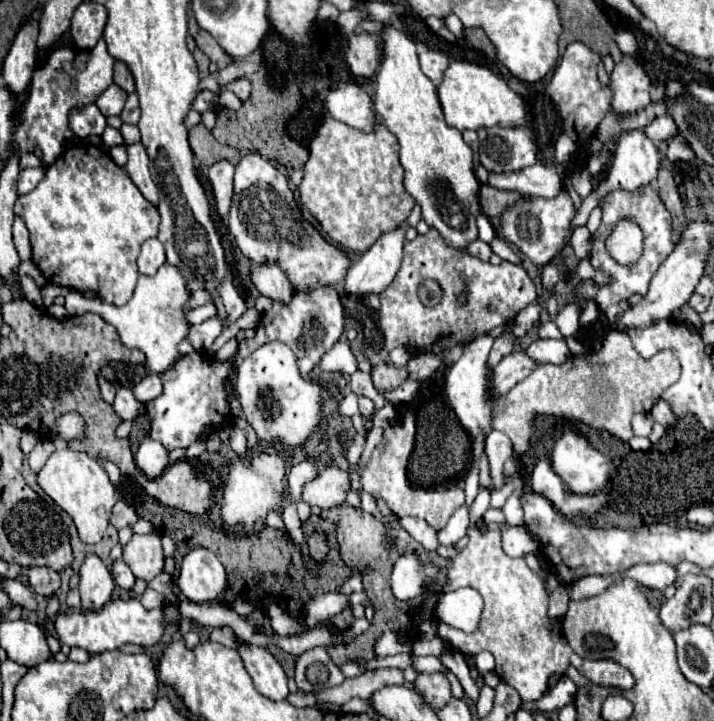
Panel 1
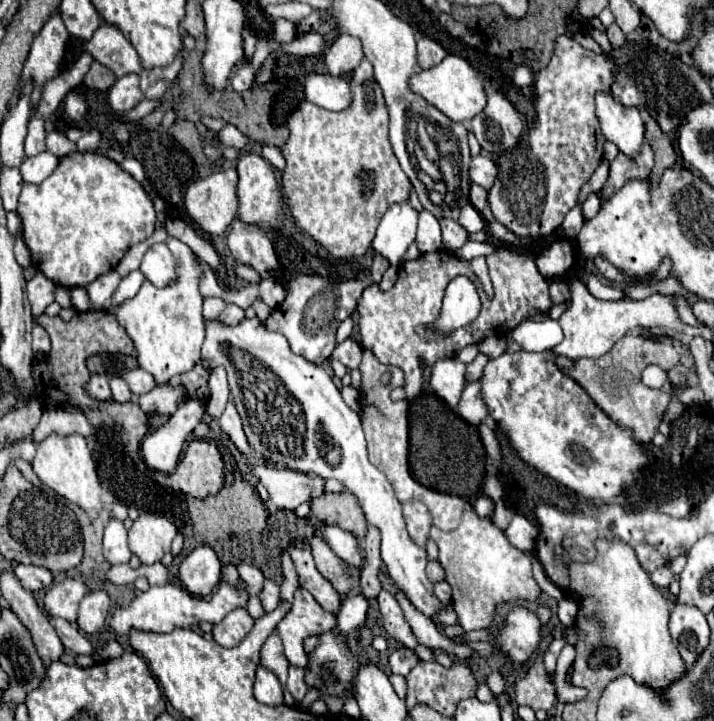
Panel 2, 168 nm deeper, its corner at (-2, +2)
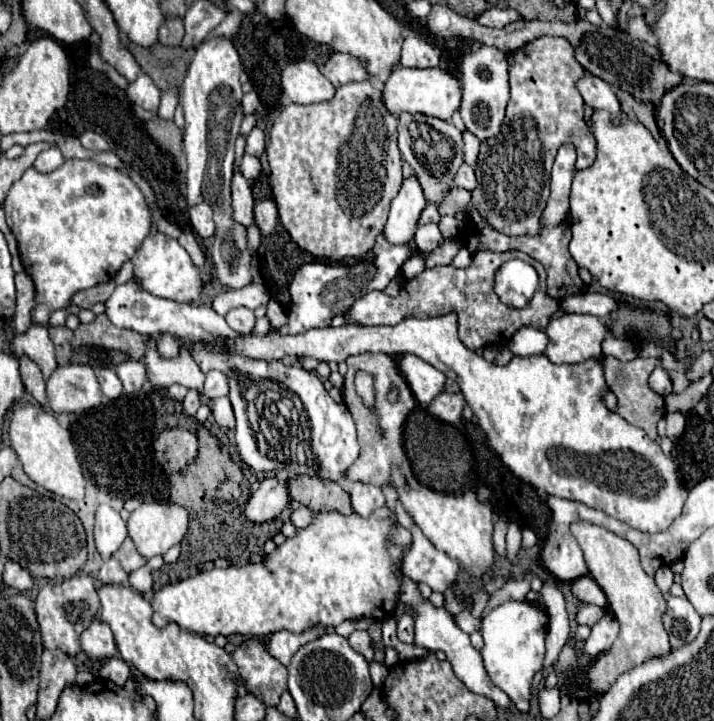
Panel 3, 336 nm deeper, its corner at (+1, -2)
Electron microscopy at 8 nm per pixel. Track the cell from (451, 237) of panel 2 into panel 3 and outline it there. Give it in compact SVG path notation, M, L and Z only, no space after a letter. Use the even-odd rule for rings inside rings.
M429 204L423 212L421 212L421 216L419 216L419 226L423 226L423 224L429 224L429 222L439 222L439 212L437 212L437 206L435 204Z

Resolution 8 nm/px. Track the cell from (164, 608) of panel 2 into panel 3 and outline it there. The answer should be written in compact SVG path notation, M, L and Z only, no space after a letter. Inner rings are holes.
M387 506L373 510L369 518L363 518L355 512L349 516L333 510L313 512L313 522L307 528L297 528L293 538L287 538L271 554L265 554L261 562L213 568L209 572L201 572L193 578L161 588L153 598L153 622L163 628L169 620L173 620L183 630L197 632L201 636L267 636L279 630L299 634L315 624L327 628L359 618L373 618L381 622L395 614L403 584L403 572L399 568L403 548L397 544L387 546L393 526L395 518Z

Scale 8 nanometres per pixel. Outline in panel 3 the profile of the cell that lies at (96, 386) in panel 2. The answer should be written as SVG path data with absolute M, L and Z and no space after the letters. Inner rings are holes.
M57 366L47 380L47 400L55 414L79 414L101 404L101 386L91 366Z

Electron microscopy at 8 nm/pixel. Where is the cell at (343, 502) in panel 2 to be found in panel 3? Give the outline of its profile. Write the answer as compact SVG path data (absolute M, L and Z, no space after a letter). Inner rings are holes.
M293 474L287 480L287 488L293 500L305 504L311 510L339 510L351 512L349 494L341 488L339 482L325 478L313 478L305 474Z

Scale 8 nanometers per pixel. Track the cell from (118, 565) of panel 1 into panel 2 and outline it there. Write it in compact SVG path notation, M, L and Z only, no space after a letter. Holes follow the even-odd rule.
M110 518L106 532L104 532L104 558L110 564L128 564L130 562L130 550L126 544L126 528L120 520Z

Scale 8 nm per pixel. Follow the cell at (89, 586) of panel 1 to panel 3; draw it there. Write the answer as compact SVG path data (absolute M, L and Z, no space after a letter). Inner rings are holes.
M93 620L93 624L81 634L81 648L93 662L103 662L117 654L117 644L111 628L99 620Z

